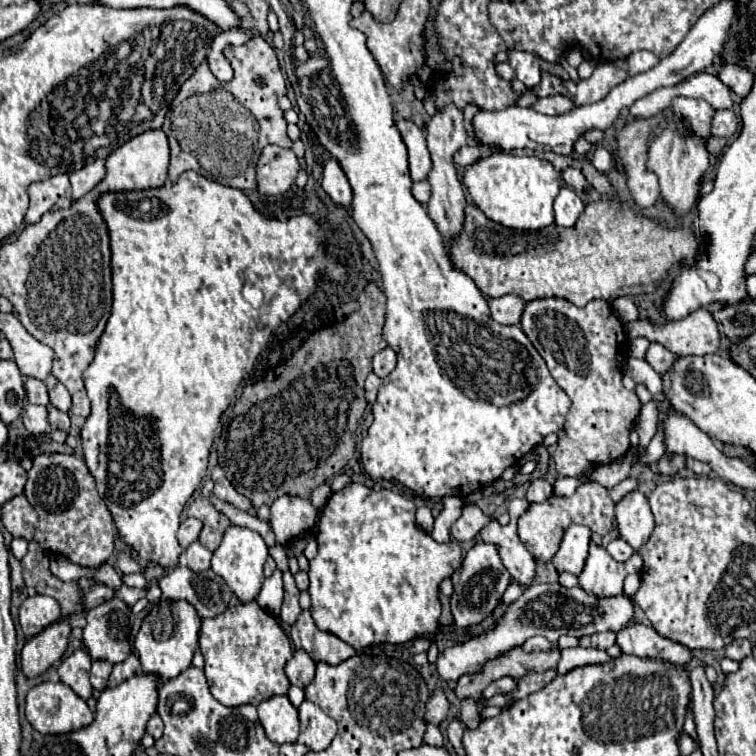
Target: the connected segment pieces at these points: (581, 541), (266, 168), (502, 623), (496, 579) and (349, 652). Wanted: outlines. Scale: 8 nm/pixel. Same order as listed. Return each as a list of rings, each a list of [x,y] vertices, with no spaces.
[[[571,525],[561,541],[559,551],[551,559],[553,567],[563,573],[573,573],[579,575],[583,571],[585,559],[587,559],[587,549],[589,549],[589,535],[591,529],[585,525]]]
[[[267,145],[257,163],[257,185],[263,195],[285,193],[299,173],[301,165],[291,149]]]
[[[541,583],[529,585],[523,589],[523,595],[507,607],[507,611],[497,619],[495,627],[485,631],[483,635],[469,637],[463,643],[457,643],[445,649],[437,659],[439,675],[445,681],[457,681],[463,675],[477,675],[485,663],[497,659],[499,655],[521,647],[525,639],[533,635],[543,635],[551,643],[557,643],[561,635],[583,637],[599,631],[621,631],[633,619],[633,601],[627,595],[621,597],[589,597],[581,587],[565,589],[559,583]]]
[[[479,541],[465,553],[461,567],[453,571],[451,581],[453,581],[453,595],[451,595],[453,619],[459,627],[469,627],[479,625],[485,617],[493,613],[493,609],[499,605],[503,591],[511,583],[511,575],[501,563],[497,547]]]
[[[303,611],[291,627],[291,641],[297,649],[303,649],[315,663],[325,661],[329,665],[339,665],[341,661],[355,655],[355,649],[335,637],[333,633],[319,631],[313,625],[309,611]]]

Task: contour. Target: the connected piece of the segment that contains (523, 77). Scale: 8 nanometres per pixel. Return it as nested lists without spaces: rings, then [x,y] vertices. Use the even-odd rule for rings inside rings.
[[[509,49],[509,65],[515,69],[517,79],[527,85],[527,89],[531,89],[533,85],[537,85],[537,81],[541,81],[541,65],[535,53]]]

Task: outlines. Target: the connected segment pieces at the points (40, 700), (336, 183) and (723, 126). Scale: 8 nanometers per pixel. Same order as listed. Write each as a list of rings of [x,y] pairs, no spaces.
[[[39,683],[27,693],[27,707],[25,707],[27,721],[43,735],[57,735],[57,733],[69,733],[87,727],[93,721],[93,713],[87,707],[85,699],[81,699],[71,687],[65,683]]]
[[[329,157],[325,167],[323,167],[323,177],[321,177],[321,187],[323,191],[339,205],[351,205],[353,199],[353,191],[351,185],[343,173],[343,169],[339,167],[335,157]]]
[[[721,109],[713,115],[711,133],[715,137],[733,137],[737,133],[737,127],[739,127],[739,121],[733,109]]]

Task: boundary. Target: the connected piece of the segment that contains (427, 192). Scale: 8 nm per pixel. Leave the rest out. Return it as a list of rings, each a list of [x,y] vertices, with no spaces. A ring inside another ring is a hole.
[[[417,181],[413,183],[413,197],[419,201],[419,203],[427,203],[429,197],[431,197],[431,187],[427,181]]]

